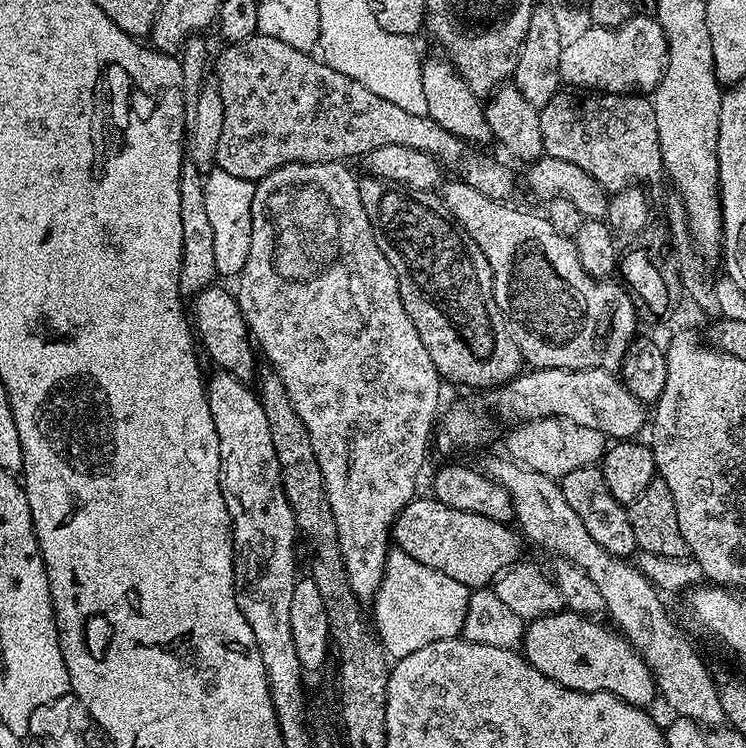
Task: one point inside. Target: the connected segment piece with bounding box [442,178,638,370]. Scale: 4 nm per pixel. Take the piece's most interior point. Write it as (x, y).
(561, 318)

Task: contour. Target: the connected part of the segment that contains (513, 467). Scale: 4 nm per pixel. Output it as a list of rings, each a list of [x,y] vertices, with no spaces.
[[[501,456],[490,457],[482,468],[486,476],[510,494],[514,502],[515,521],[523,537],[552,553],[552,556],[574,562],[589,575],[605,599],[607,617],[612,618],[611,623],[651,669],[653,683],[657,691],[662,692],[673,715],[695,720],[701,726],[723,725],[725,712],[717,681],[714,682],[691,642],[668,614],[659,589],[653,587],[633,563],[606,552],[592,539],[564,497],[561,483]]]

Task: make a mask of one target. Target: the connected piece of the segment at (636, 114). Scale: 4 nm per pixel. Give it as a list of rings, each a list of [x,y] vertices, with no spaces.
[[[559,90],[546,103],[544,108],[540,109],[540,125],[542,126],[542,142],[544,143],[544,151],[547,155],[558,159],[566,159],[575,166],[580,166],[586,174],[593,176],[597,183],[601,185],[608,194],[615,194],[624,188],[630,188],[639,185],[639,180],[656,180],[662,176],[662,165],[660,163],[660,147],[658,146],[658,122],[654,118],[654,106],[651,99],[645,98],[643,95],[607,95],[607,94],[577,94],[572,90]]]

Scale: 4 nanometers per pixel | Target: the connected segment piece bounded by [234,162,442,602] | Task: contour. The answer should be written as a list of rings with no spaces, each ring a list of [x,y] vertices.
[[[344,162],[287,164],[255,181],[250,201],[250,254],[246,254],[246,266],[238,277],[240,289],[235,289],[234,295],[240,303],[253,341],[258,345],[263,359],[265,356],[268,359],[265,361],[278,374],[278,378],[282,378],[282,386],[286,386],[286,394],[290,394],[290,402],[294,402],[294,410],[298,410],[298,418],[302,418],[310,434],[310,446],[314,446],[314,458],[318,458],[318,470],[322,470],[330,510],[334,514],[338,530],[338,546],[342,550],[350,586],[359,600],[368,602],[375,597],[384,577],[384,567],[390,551],[392,523],[417,495],[416,483],[420,480],[420,467],[423,466],[424,455],[428,452],[428,439],[432,436],[432,427],[438,424],[436,411],[440,408],[442,377],[434,362],[430,362],[430,354],[426,354],[426,346],[422,346],[422,338],[418,338],[418,330],[414,330],[414,322],[410,322],[406,306],[402,306],[398,278],[390,262],[386,262],[386,254],[382,254],[382,250],[378,250],[378,242],[374,242],[372,223],[370,218],[366,218],[366,210],[360,201],[357,173],[352,173],[348,167]]]

